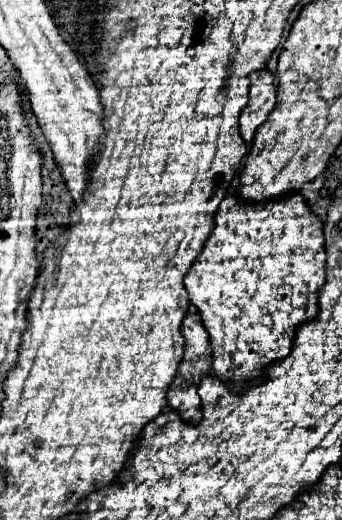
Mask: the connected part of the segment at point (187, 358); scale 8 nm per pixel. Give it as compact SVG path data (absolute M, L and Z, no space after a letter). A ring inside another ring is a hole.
M188 314L182 322L182 334L184 334L184 340L186 340L186 346L184 346L184 358L182 358L182 364L178 368L178 374L174 378L174 382L170 384L170 390L168 390L168 404L172 406L172 410L176 410L180 414L180 418L184 422L192 422L192 424L198 424L202 414L200 414L200 396L198 396L198 384L200 384L200 378L202 376L208 376L212 372L212 352L210 352L210 340L208 340L208 332L206 328L202 326L202 320L200 320L200 314Z

